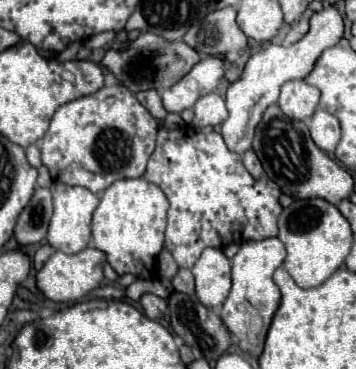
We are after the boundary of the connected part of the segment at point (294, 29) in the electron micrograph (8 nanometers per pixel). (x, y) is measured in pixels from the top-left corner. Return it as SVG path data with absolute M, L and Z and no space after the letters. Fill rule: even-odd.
M301 18L297 24L293 24L293 26L291 26L291 30L289 30L289 34L285 36L283 44L285 44L285 46L289 46L289 44L297 42L297 40L307 32L307 30L309 30L309 20L307 20L307 18Z

